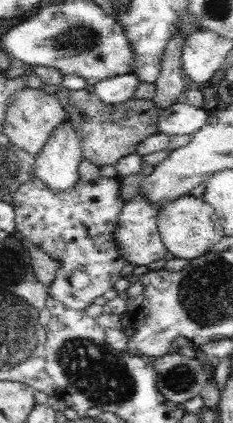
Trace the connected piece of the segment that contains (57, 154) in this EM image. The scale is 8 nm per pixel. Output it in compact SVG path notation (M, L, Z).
M67 120L54 129L43 151L35 156L35 175L48 188L64 192L80 180L82 161L80 138Z

